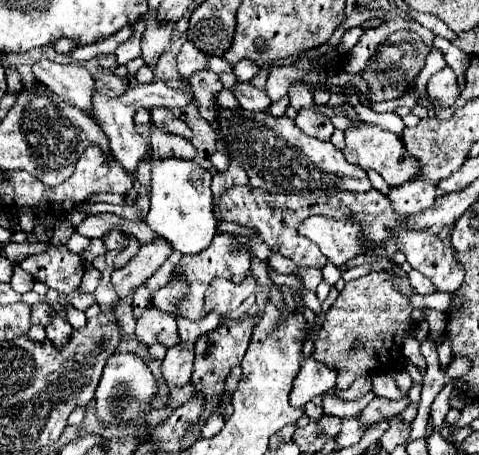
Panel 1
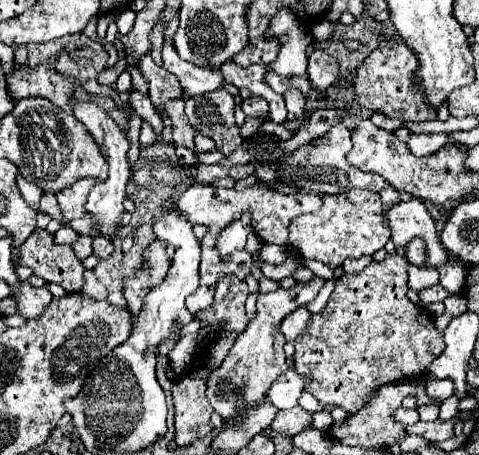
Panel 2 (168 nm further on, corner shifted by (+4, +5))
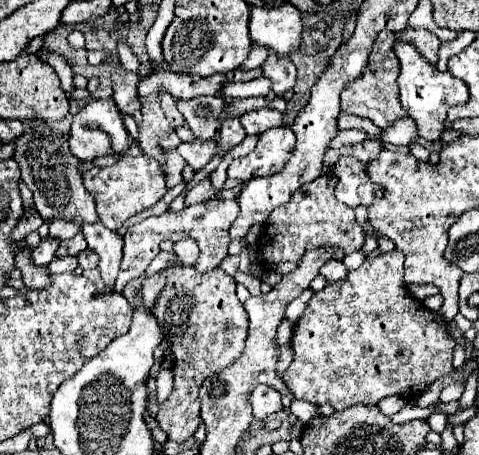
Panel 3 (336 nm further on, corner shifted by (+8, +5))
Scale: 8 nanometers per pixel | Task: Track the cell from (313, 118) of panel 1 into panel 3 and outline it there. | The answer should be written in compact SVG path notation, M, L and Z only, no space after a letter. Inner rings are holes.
M268 50L268 58L262 64L262 76L272 82L272 90L276 92L276 96L282 96L296 84L296 66L290 58L276 58L276 54Z

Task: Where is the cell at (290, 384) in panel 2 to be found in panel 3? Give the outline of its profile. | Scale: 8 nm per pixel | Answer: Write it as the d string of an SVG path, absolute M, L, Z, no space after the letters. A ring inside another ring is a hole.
M256 386L252 396L250 396L250 402L252 402L252 408L254 408L254 418L256 420L264 420L264 416L272 414L272 412L278 412L282 408L282 402L280 402L280 392L270 388L270 386Z

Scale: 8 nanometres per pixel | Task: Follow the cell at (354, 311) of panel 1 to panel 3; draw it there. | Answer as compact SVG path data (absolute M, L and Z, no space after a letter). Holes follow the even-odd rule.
M400 250L378 254L366 260L358 270L348 272L346 280L326 284L310 298L290 340L294 360L282 374L282 380L294 398L308 400L316 406L330 404L334 410L344 410L354 404L376 404L392 394L414 400L428 390L432 382L454 372L454 338L446 332L448 322L440 314L424 308L422 302L410 294L404 284L402 264L404 254L400 254Z

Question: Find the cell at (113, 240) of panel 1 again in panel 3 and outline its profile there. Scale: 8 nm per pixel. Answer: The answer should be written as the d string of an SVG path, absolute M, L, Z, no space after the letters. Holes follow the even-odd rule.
M84 250L78 254L78 266L82 270L90 270L90 268L96 268L98 266L98 258L92 250Z

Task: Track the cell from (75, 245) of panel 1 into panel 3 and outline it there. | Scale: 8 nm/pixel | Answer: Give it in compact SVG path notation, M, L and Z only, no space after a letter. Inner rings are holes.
M42 238L40 246L32 250L32 262L36 262L36 266L46 266L54 258L58 246L60 242L56 242L56 238Z

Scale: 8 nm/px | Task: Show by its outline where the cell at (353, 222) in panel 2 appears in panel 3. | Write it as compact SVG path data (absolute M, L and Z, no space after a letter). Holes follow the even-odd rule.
M322 174L310 184L300 186L296 194L290 198L288 204L276 208L262 230L262 236L258 238L258 262L276 274L288 274L298 266L298 260L312 248L318 246L338 246L344 250L344 254L356 252L362 248L364 242L364 230L356 222L354 208L344 206L336 200L334 191L336 178L332 174Z

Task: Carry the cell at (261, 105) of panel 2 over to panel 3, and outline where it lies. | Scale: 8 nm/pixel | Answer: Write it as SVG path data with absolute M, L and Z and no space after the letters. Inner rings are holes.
M262 108L262 110L256 110L256 112L246 112L242 118L240 118L244 130L248 136L254 136L254 134L262 134L264 130L270 130L270 128L278 128L282 126L282 114L276 112L276 110L270 110L270 108Z

